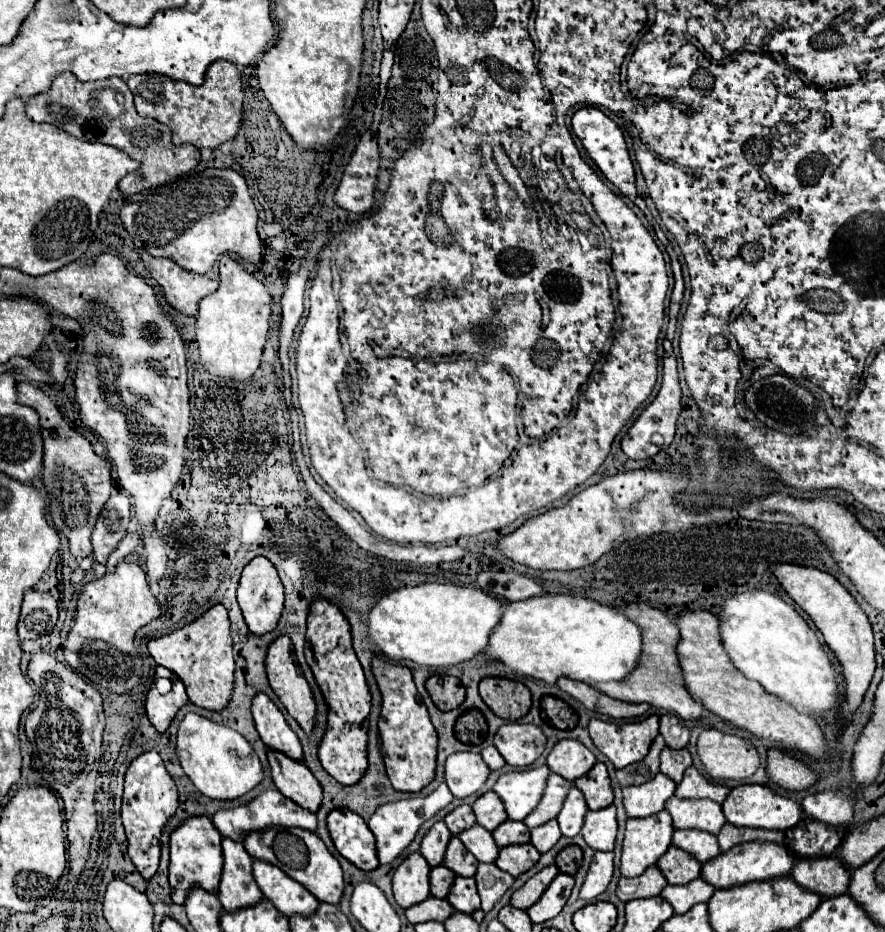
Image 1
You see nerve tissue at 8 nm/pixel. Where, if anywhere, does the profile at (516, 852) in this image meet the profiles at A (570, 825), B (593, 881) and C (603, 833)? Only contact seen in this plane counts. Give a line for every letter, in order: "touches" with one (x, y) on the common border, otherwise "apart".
A: apart
B: apart
C: apart

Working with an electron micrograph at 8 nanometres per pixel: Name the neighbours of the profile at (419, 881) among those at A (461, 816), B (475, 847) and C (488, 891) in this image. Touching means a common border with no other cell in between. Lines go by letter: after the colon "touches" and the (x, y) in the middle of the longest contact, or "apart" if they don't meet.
A: apart
B: apart
C: apart

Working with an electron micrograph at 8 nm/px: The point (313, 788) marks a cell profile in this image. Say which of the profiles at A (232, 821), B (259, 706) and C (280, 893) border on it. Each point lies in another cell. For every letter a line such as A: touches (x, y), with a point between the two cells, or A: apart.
A: touches (293, 800)
B: touches (285, 754)
C: apart

